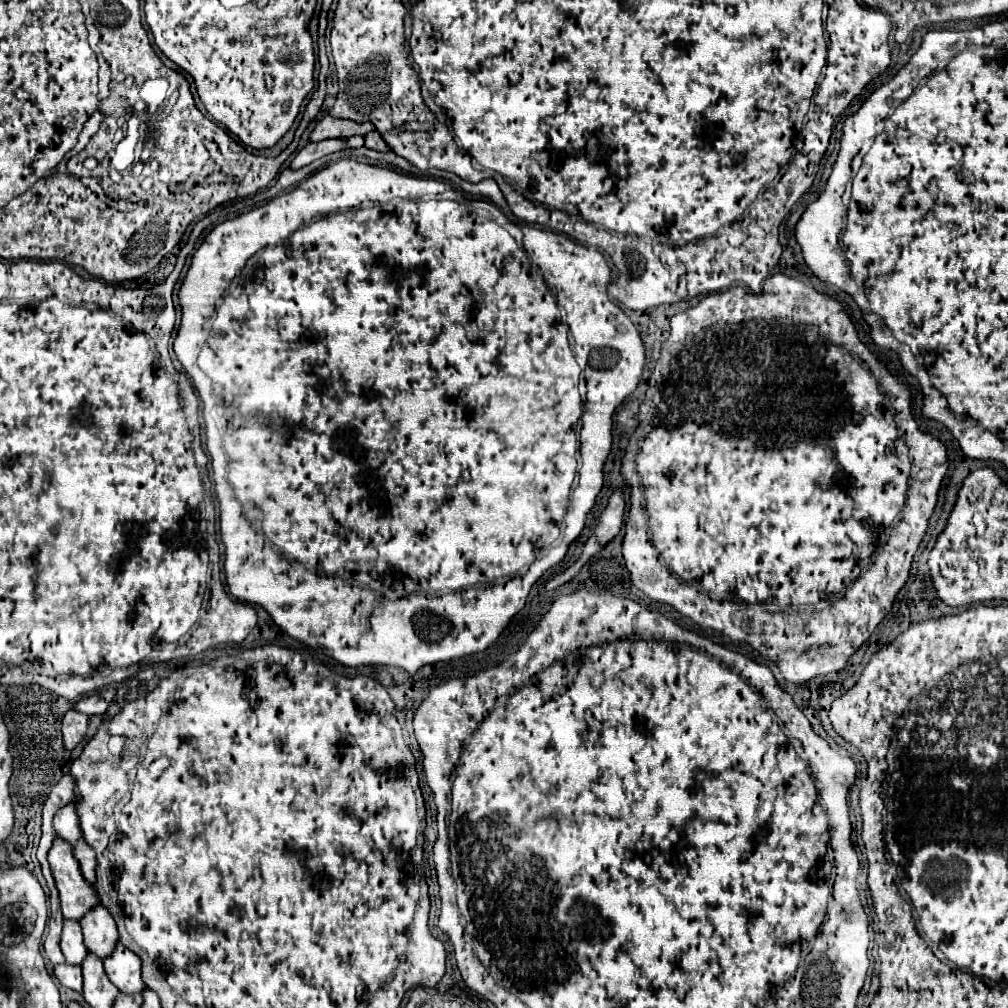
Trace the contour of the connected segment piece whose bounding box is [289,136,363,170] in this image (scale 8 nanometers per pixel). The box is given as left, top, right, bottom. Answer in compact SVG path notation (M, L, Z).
M351 136L351 138L333 138L333 140L325 140L325 142L309 142L303 150L299 150L299 154L293 158L293 162L289 164L289 168L303 168L305 164L311 164L317 158L323 158L327 154L339 152L341 148L359 148L363 146L363 136Z

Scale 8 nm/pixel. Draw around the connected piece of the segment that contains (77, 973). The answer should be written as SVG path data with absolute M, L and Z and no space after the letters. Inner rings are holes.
M59 964L59 966L55 966L55 976L61 982L61 986L81 992L81 988L83 988L81 968L73 968L71 964Z

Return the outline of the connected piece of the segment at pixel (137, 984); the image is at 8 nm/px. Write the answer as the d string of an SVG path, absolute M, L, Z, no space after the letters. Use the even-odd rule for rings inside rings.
M117 944L117 952L105 960L105 972L123 994L141 994L145 990L145 982L141 978L141 960L123 944Z

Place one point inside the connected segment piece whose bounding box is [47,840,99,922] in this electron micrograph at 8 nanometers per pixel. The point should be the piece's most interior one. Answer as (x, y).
(77, 898)

